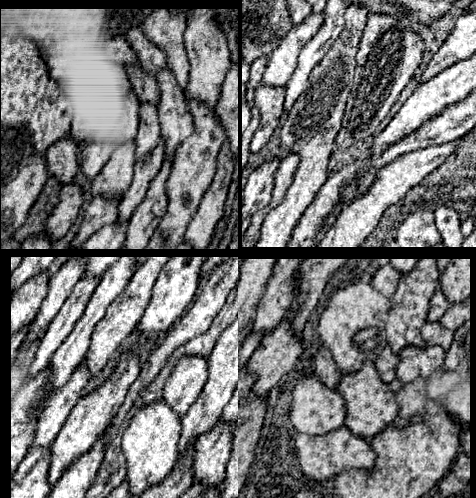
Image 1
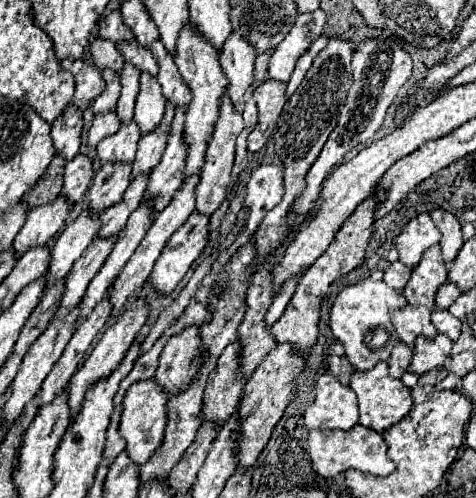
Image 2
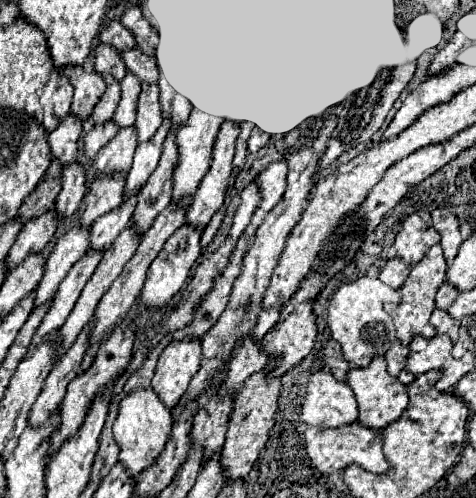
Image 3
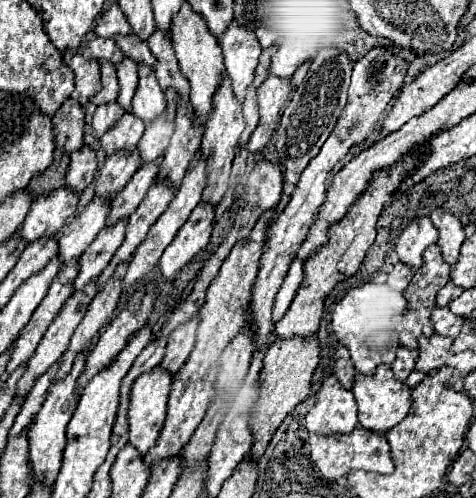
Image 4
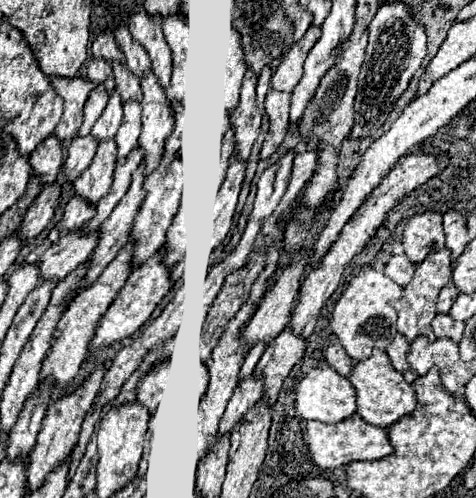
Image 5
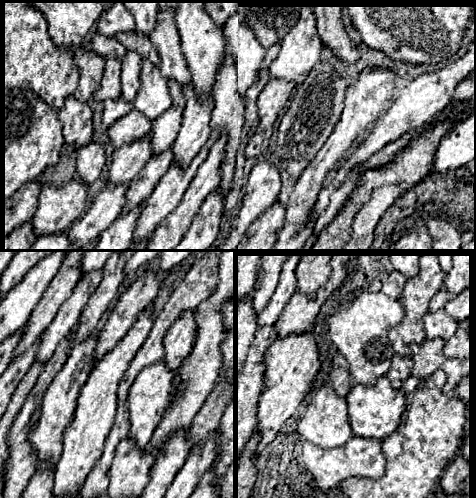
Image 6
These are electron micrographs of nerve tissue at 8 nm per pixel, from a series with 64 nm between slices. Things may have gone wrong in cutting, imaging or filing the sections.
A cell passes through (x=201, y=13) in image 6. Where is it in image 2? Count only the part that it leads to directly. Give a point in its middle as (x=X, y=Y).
(x=198, y=64)

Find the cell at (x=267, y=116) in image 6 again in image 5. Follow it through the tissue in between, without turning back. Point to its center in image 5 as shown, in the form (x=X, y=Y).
(x=278, y=105)

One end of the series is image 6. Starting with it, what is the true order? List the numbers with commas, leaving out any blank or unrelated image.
6, 4, 2, 3, 1, 5

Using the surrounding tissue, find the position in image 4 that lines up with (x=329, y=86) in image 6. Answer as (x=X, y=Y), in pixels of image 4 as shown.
(x=331, y=80)

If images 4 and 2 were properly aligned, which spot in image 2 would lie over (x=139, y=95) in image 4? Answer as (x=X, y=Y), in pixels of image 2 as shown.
(x=139, y=95)

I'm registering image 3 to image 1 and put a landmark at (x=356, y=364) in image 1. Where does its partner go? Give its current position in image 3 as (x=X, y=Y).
(x=362, y=355)

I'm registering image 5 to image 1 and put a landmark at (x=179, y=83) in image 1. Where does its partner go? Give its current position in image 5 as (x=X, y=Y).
(x=159, y=73)

